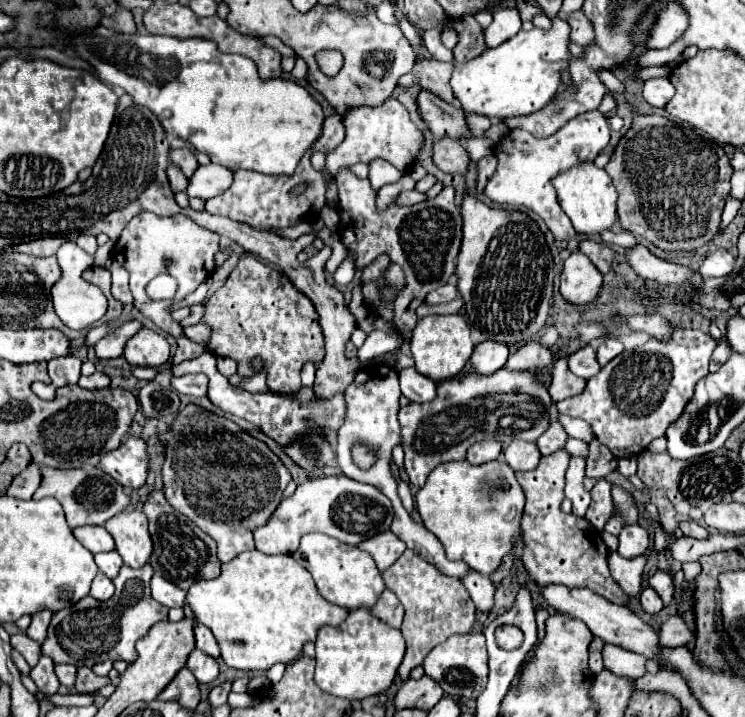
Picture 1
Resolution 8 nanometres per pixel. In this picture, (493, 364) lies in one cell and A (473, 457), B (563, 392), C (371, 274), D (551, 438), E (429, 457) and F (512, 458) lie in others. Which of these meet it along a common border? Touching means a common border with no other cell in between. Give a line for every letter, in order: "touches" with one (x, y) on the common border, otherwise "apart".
A: apart
B: apart
C: apart
D: apart
E: touches (488, 374)
F: apart

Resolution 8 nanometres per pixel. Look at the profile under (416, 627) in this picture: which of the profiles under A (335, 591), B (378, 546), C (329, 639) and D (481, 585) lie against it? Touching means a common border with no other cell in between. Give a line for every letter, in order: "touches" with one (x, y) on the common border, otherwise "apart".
A: touches (383, 579)
B: touches (395, 561)
C: touches (404, 650)
D: touches (468, 593)

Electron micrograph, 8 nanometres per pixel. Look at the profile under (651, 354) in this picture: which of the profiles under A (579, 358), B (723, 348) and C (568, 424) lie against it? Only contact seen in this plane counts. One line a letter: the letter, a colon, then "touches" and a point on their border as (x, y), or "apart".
A: touches (595, 374)
B: touches (710, 359)
C: touches (582, 419)

